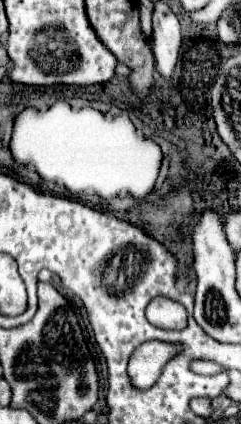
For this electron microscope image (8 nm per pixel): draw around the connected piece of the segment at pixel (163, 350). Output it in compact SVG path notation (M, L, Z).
M158 340L138 346L130 358L130 364L128 364L128 374L130 374L132 384L142 390L150 388L158 380L164 364L176 352L178 352L178 348L174 348L174 344L164 344Z

